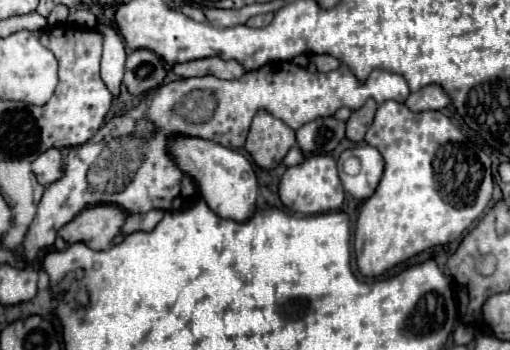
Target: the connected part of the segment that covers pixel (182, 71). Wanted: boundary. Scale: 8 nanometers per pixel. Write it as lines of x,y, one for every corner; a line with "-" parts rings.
204,57
186,63
174,63
172,71
178,77
200,77
214,75
218,79
240,79
246,71
238,61
224,61
220,57

